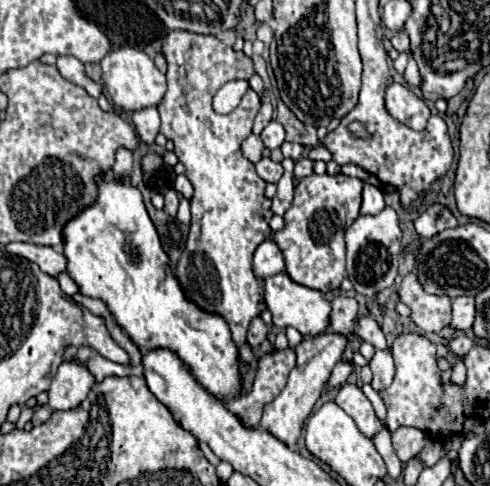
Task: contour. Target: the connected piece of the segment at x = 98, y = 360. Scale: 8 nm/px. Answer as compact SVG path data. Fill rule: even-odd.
M96 352L90 356L90 360L86 362L86 366L88 366L88 370L94 374L96 382L102 382L102 380L104 380L106 376L110 376L110 374L114 374L114 376L143 376L143 367L141 364L138 366L116 364L116 362L106 360L104 356L100 356L100 354L96 354Z

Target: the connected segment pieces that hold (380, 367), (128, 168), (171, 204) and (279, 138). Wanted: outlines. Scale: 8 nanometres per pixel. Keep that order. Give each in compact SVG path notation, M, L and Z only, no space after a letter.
M376 350L374 358L370 360L370 368L372 368L372 388L376 392L388 388L392 384L392 378L394 378L394 358L390 352L384 352L384 350Z
M118 148L116 162L112 166L112 172L120 180L128 180L130 172L132 172L132 152L128 148Z
M168 190L168 192L164 194L164 200L166 200L164 212L170 214L170 216L176 216L176 210L178 210L178 196L176 196L176 190Z
M272 120L272 122L262 130L262 134L260 134L260 138L262 138L262 142L264 142L264 146L266 146L268 150L280 148L282 142L284 142L284 136L286 136L286 132L284 132L282 124L276 122L276 120Z

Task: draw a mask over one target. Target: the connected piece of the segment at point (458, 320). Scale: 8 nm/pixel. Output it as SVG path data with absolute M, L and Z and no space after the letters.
M462 296L452 304L452 326L456 330L468 330L474 324L474 298Z

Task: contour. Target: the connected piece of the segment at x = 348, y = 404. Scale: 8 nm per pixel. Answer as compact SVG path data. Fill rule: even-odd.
M346 382L338 390L338 396L334 402L356 422L356 426L364 436L374 438L384 428L384 424L376 418L370 400L364 396L364 392L358 386Z

